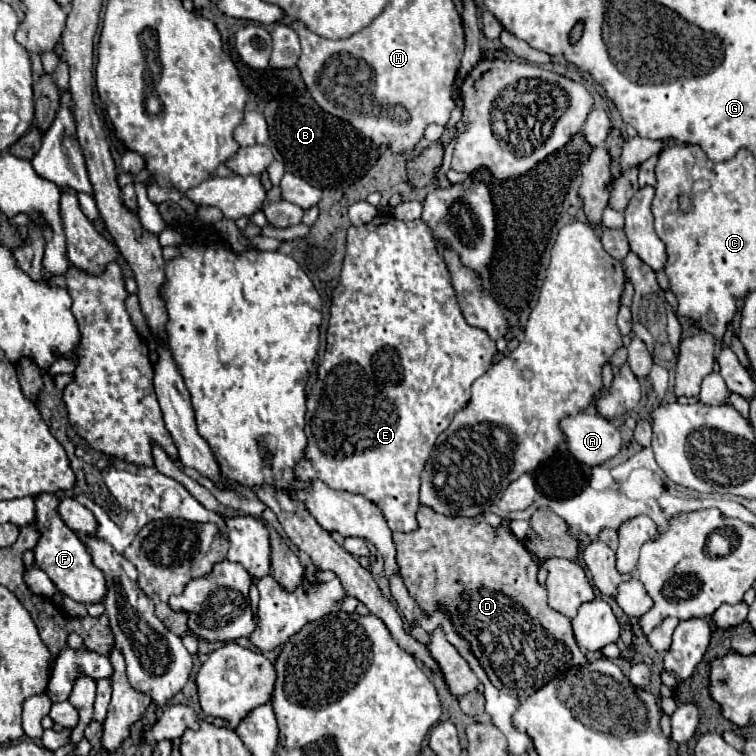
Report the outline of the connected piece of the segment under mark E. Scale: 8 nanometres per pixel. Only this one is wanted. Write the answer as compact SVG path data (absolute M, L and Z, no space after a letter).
M376 216L372 222L362 224L362 226L350 226L348 228L348 238L346 238L346 256L344 256L344 266L340 274L340 282L332 292L332 306L330 306L330 322L328 322L328 332L326 332L326 350L322 356L322 362L318 366L318 380L312 386L310 396L306 398L306 436L308 436L308 446L304 450L304 458L294 466L294 490L306 490L314 480L322 480L334 490L348 490L348 492L358 492L378 504L382 514L386 516L386 522L392 532L412 532L418 528L416 524L416 510L420 506L418 500L418 490L420 490L420 474L424 470L426 460L430 458L430 452L434 448L434 442L438 434L442 434L454 414L464 408L470 400L470 386L476 378L480 378L490 366L492 366L492 356L496 354L496 346L490 340L490 336L474 326L468 326L462 310L456 300L456 292L452 288L450 272L446 268L444 258L438 254L438 248L432 240L432 232L426 228L422 220L412 220L404 222L394 216Z

